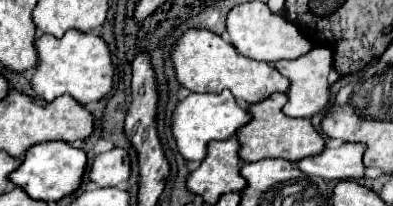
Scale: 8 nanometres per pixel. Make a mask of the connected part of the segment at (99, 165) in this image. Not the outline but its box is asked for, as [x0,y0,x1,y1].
[88,149,130,187]

